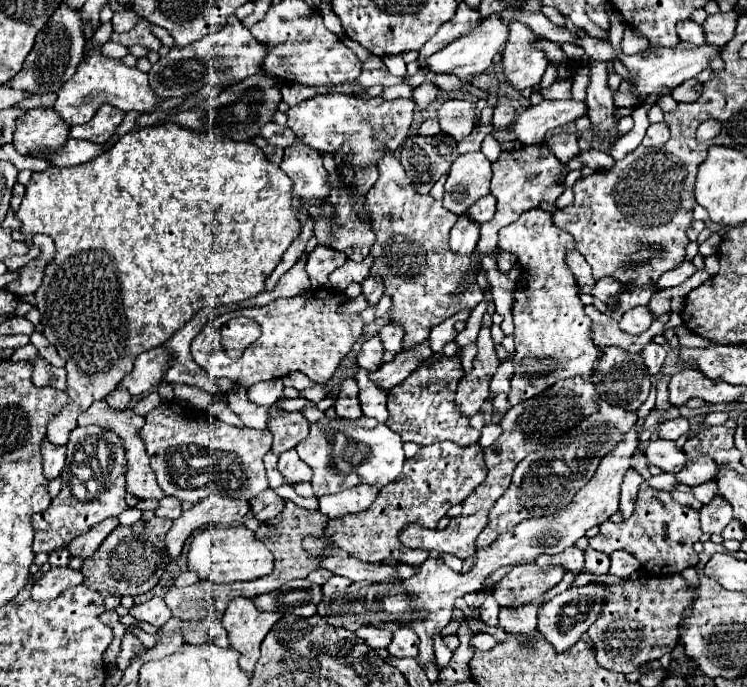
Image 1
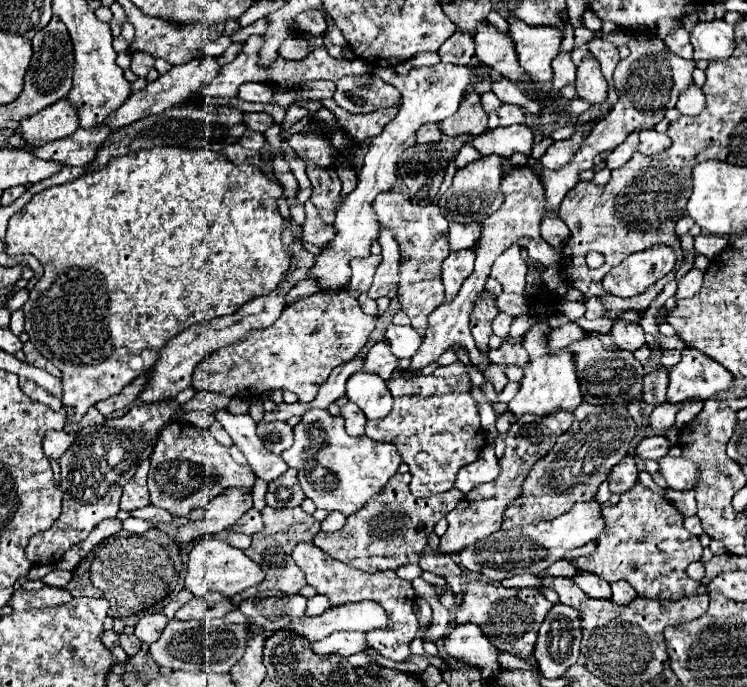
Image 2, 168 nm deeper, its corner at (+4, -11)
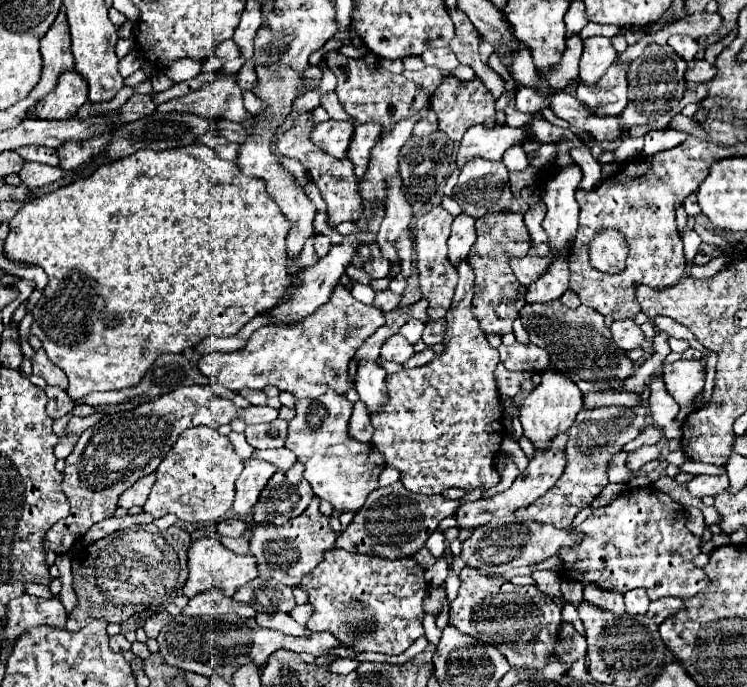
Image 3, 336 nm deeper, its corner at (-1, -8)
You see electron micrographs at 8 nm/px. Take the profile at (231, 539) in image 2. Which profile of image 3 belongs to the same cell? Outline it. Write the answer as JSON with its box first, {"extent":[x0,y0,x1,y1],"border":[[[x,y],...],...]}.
{"extent":[220,537,250,555],"border":[[[220,537],[222,545],[226,545],[228,549],[232,549],[234,553],[242,553],[248,555],[250,553],[250,539],[248,537],[238,537],[238,539],[228,539],[228,537]]]}

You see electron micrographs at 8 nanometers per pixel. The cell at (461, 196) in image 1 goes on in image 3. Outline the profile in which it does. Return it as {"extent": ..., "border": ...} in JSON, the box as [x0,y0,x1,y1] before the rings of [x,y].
{"extent":[452,157,512,217],"border":[[[474,157],[460,171],[460,177],[458,177],[458,183],[454,187],[452,197],[462,207],[462,211],[466,215],[472,215],[472,217],[482,217],[488,211],[498,213],[498,211],[510,207],[512,191],[510,191],[506,165],[502,161],[488,161],[488,159],[482,159],[482,157]]]}

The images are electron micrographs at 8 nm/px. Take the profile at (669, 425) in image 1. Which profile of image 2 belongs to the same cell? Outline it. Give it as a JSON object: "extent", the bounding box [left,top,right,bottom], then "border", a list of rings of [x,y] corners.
{"extent":[635,436,669,460],"border":[[[651,436],[651,438],[643,438],[637,448],[635,454],[641,458],[651,458],[651,460],[659,460],[661,456],[665,456],[669,452],[669,442],[663,436]]]}

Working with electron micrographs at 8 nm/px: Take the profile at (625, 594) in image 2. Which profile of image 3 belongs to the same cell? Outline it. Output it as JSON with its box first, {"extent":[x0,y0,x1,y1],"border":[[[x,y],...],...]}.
{"extent":[624,589,650,615],"border":[[[644,589],[628,591],[624,595],[624,601],[626,601],[626,613],[630,613],[630,615],[644,615],[648,611],[648,605],[650,605],[650,599],[644,593]]]}

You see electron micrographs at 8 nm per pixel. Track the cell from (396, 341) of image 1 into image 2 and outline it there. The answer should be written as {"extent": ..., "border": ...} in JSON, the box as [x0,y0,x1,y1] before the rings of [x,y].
{"extent":[385,324,421,360],"border":[[[389,324],[385,338],[389,340],[391,352],[395,354],[397,360],[411,358],[419,350],[419,346],[421,346],[421,338],[419,338],[419,334],[411,326]]]}

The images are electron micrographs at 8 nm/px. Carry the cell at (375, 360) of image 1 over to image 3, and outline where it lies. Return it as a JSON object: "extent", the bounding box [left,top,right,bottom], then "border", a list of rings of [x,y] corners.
{"extent":[380,333,414,363],"border":[[[400,333],[390,337],[380,353],[382,361],[394,361],[394,363],[406,363],[414,355],[414,345],[410,345]]]}

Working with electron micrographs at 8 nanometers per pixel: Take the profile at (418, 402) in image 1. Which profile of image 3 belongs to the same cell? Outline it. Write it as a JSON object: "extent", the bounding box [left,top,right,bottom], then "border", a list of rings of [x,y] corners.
{"extent":[370,261,506,495],"border":[[[468,261],[458,265],[458,275],[460,281],[454,293],[454,301],[446,313],[446,333],[442,341],[444,351],[436,355],[428,365],[386,375],[388,403],[370,415],[370,423],[374,427],[374,447],[384,455],[388,467],[400,471],[402,485],[408,491],[422,495],[436,495],[448,487],[458,487],[464,491],[490,489],[500,483],[500,475],[496,473],[494,465],[500,453],[500,443],[506,437],[504,411],[494,381],[494,369],[498,367],[500,357],[498,349],[486,341],[486,335],[470,309],[474,297],[474,273]]]}

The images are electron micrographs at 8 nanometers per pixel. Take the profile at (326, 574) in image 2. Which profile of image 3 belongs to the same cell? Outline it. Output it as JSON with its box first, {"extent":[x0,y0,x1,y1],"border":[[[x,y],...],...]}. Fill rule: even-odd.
{"extent":[300,549,428,655],"border":[[[344,549],[326,551],[324,561],[300,581],[300,587],[306,589],[308,603],[314,607],[314,615],[306,627],[310,631],[332,633],[340,639],[342,647],[358,653],[376,651],[400,655],[424,635],[422,599],[426,597],[428,583],[424,579],[424,569],[414,557],[390,561],[368,553],[348,553]],[[348,633],[356,637],[350,641]]]}

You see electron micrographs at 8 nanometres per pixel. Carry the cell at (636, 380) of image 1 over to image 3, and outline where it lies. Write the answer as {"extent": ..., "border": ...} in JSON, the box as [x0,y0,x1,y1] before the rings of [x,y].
{"extent":[520,299,636,393],"border":[[[558,299],[550,303],[526,303],[520,309],[520,319],[530,335],[530,341],[548,351],[550,367],[574,381],[582,393],[620,389],[622,381],[636,369],[636,363],[632,363],[626,353],[610,339],[604,317],[594,309],[588,309],[586,305],[570,309]]]}

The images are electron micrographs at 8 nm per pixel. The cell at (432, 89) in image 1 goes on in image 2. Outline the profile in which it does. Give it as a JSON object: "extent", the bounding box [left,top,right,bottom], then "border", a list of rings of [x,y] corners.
{"extent":[311,64,485,290],"border":[[[435,64],[429,68],[413,68],[409,70],[409,74],[399,76],[393,74],[391,68],[375,68],[373,72],[383,78],[385,82],[389,82],[391,86],[395,86],[401,96],[403,96],[403,106],[399,108],[397,116],[383,128],[383,132],[379,136],[375,136],[371,140],[371,152],[367,152],[365,160],[363,160],[363,168],[357,174],[357,188],[343,198],[343,204],[337,212],[337,220],[335,220],[335,228],[337,228],[337,236],[335,240],[329,244],[329,248],[323,248],[321,254],[317,254],[315,266],[311,268],[313,274],[317,276],[319,284],[323,290],[339,290],[343,288],[343,284],[347,284],[351,270],[349,270],[349,262],[353,258],[367,258],[371,252],[371,242],[379,236],[379,224],[375,222],[375,214],[373,214],[373,200],[379,192],[391,190],[395,186],[395,164],[397,158],[403,150],[407,150],[409,146],[415,144],[415,132],[429,122],[441,122],[449,116],[453,116],[459,108],[459,102],[463,100],[465,92],[475,90],[475,86],[481,82],[485,66],[477,64],[477,66],[457,66],[457,64]]]}

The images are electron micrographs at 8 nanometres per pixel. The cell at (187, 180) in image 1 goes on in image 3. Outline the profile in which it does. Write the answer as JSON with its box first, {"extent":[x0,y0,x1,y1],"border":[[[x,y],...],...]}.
{"extent":[4,143,290,401],"border":[[[204,143],[168,149],[168,151],[152,151],[144,149],[124,159],[118,159],[110,165],[100,165],[94,175],[86,179],[72,181],[48,195],[36,197],[26,203],[10,221],[10,233],[4,241],[4,255],[14,261],[24,261],[30,265],[38,265],[48,275],[48,285],[44,289],[44,297],[32,309],[34,325],[32,335],[42,341],[42,347],[48,359],[58,365],[68,377],[68,395],[78,401],[94,391],[112,391],[134,387],[144,373],[150,369],[152,361],[164,353],[184,353],[194,349],[204,337],[230,337],[236,335],[248,321],[252,321],[264,309],[270,309],[280,301],[282,293],[290,287],[288,273],[288,253],[286,253],[286,235],[288,235],[288,219],[282,215],[280,207],[268,197],[264,181],[256,181],[240,173],[234,161],[224,161]]]}

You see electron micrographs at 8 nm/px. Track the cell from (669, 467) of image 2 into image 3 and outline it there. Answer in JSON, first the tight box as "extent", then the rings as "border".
{"extent":[688,475,728,497],"border":[[[696,475],[690,483],[688,483],[688,491],[696,497],[704,497],[704,495],[718,495],[722,491],[728,489],[728,475],[720,475],[720,477],[710,477],[710,475]]]}

